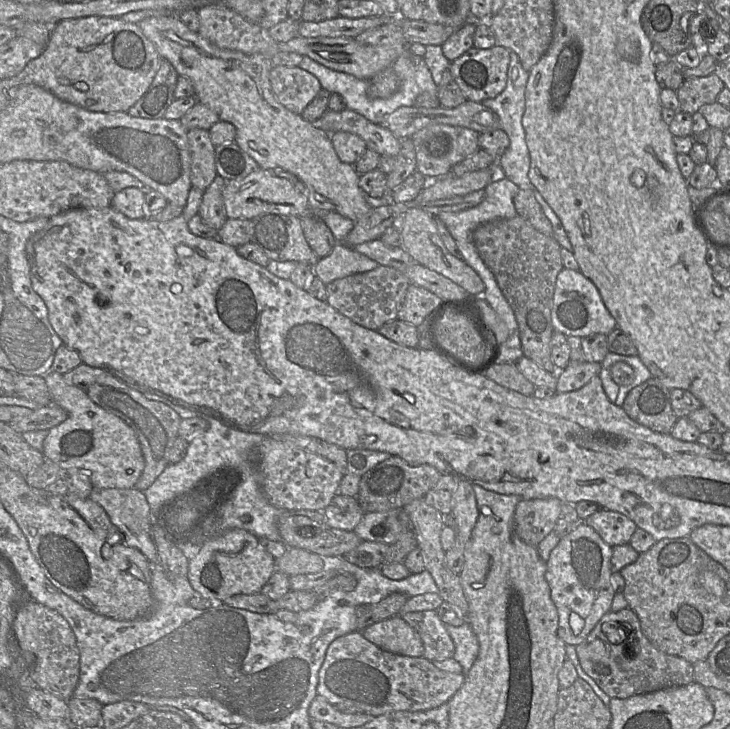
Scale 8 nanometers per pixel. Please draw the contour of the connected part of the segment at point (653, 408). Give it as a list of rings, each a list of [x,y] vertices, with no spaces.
[[[651,377],[632,388],[621,407],[638,424],[670,434],[678,419],[671,406],[670,392],[660,380]]]

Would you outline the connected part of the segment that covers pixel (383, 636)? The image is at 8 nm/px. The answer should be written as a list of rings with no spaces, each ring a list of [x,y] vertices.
[[[399,615],[376,622],[360,632],[385,651],[409,657],[423,657],[424,645],[420,635]]]

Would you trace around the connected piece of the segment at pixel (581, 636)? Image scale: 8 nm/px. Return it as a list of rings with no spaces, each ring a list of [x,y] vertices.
[[[584,522],[560,539],[546,562],[545,579],[559,616],[558,636],[565,644],[581,644],[600,618],[611,609],[615,589],[612,584],[610,560],[612,547]]]

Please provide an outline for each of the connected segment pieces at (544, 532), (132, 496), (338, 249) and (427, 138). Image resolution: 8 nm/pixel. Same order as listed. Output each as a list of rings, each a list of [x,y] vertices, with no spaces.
[[[558,498],[522,499],[514,513],[516,534],[525,543],[537,546],[554,530],[563,516],[563,502]]]
[[[93,487],[89,498],[99,504],[114,524],[125,536],[130,547],[138,549],[151,564],[158,564],[158,553],[152,539],[152,512],[144,493],[137,488],[95,488]]]
[[[336,243],[331,253],[313,266],[314,275],[325,285],[336,279],[376,269],[379,264],[345,243]]]
[[[433,124],[419,130],[410,138],[416,153],[416,170],[425,177],[447,176],[454,165],[480,149],[479,134],[469,128],[445,124]]]

